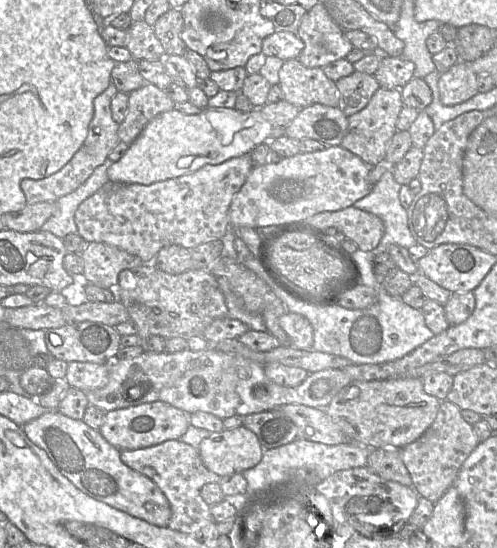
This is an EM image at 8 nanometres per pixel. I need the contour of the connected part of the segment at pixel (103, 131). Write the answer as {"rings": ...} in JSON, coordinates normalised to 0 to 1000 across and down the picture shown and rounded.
{"rings":[[[223,150],[211,166],[189,181],[189,208],[177,230],[175,248],[145,288],[117,314],[76,328],[50,325],[42,330],[40,339],[54,372],[111,369],[161,341],[187,312],[211,296],[219,279],[241,259],[239,226],[225,215],[223,204],[223,182],[237,166]]]}

